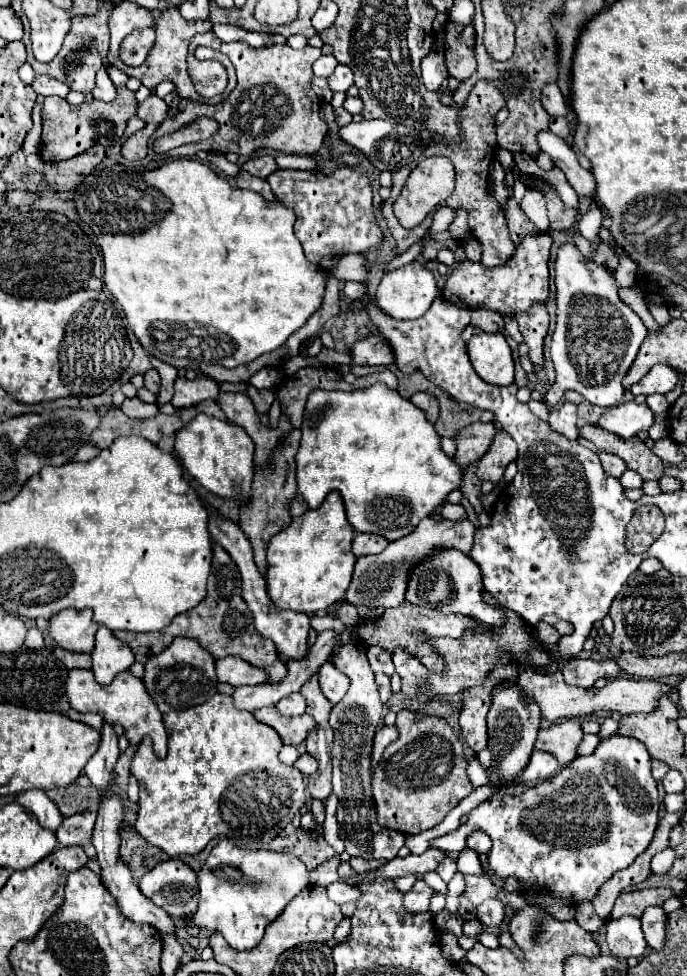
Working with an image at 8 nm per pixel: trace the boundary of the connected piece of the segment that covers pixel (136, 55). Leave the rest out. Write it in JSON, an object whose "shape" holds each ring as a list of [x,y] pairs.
{"shape":[[[136,30],[130,36],[126,36],[126,40],[120,46],[120,56],[126,64],[140,64],[144,62],[150,46],[154,46],[154,36],[146,36],[144,30]]]}

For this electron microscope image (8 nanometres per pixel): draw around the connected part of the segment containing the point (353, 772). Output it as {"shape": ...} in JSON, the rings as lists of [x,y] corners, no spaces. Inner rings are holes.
{"shape":[[[344,644],[336,654],[330,656],[330,662],[350,678],[350,690],[346,696],[332,708],[330,726],[334,730],[334,750],[332,750],[332,786],[338,796],[338,824],[340,838],[346,844],[350,856],[362,858],[396,858],[398,850],[404,846],[404,834],[398,830],[382,828],[376,822],[376,808],[372,800],[372,776],[370,776],[370,754],[374,732],[382,720],[382,702],[378,698],[378,688],[374,682],[374,672],[368,664],[366,650],[360,644]]]}

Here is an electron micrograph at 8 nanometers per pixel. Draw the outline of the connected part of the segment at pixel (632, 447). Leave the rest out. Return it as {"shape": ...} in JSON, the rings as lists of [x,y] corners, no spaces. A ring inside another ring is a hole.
{"shape":[[[582,426],[578,430],[580,438],[592,442],[596,448],[600,448],[600,452],[608,452],[608,454],[616,454],[620,456],[628,470],[638,472],[644,480],[660,480],[664,476],[664,464],[660,458],[656,458],[652,454],[652,450],[642,444],[642,440],[638,436],[632,438],[620,438],[612,432],[606,432],[602,428],[596,426]]]}

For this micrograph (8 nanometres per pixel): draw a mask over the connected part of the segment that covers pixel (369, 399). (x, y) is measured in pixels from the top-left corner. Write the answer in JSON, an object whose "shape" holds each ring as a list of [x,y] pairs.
{"shape":[[[376,382],[370,388],[342,392],[342,390],[312,390],[306,402],[302,420],[300,450],[296,454],[298,494],[310,508],[322,504],[328,492],[338,490],[344,498],[348,522],[358,532],[382,534],[386,540],[398,540],[416,530],[418,522],[438,512],[452,490],[460,488],[460,466],[442,452],[440,436],[426,414],[420,412],[410,400],[400,398],[396,390]]]}

